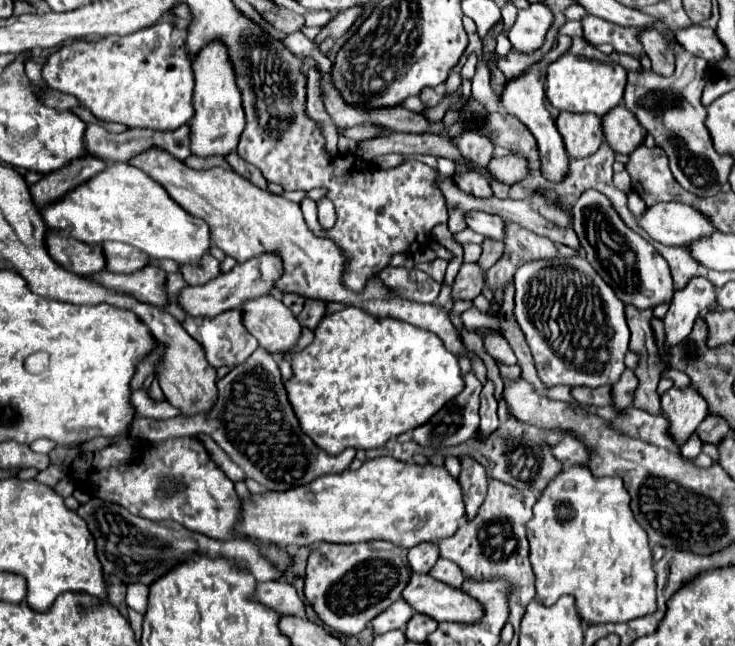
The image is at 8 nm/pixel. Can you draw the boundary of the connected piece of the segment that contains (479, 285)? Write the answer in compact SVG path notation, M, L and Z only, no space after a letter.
M464 262L458 276L452 284L452 302L456 300L474 300L484 288L484 272L478 264Z

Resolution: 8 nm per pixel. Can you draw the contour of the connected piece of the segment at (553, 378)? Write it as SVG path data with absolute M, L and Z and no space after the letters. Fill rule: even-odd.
M584 256L530 260L520 266L514 276L514 316L530 346L538 378L544 386L588 386L598 388L614 384L624 372L624 356L628 352L630 330L624 318L624 304L616 298L614 290L600 278Z

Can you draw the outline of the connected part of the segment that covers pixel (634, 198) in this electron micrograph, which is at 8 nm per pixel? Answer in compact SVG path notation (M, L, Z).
M628 192L628 208L630 208L630 212L634 214L634 216L638 216L638 214L642 214L644 210L646 210L646 204L642 202L642 198L636 194L636 192Z

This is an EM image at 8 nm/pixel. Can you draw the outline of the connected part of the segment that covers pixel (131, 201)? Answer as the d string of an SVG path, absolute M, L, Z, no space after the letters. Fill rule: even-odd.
M126 162L110 164L92 180L76 186L76 190L60 200L42 206L38 212L52 232L66 232L82 242L124 242L144 250L154 260L172 258L178 264L198 262L210 248L206 222L188 214L156 180Z

